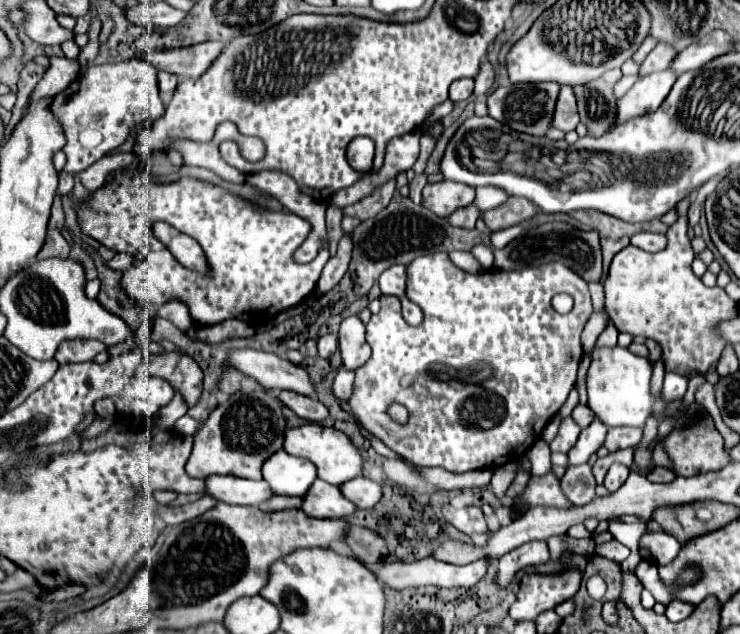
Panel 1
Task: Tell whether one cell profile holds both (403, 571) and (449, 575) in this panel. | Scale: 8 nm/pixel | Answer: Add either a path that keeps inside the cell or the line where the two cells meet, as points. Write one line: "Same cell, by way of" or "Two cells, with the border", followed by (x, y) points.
Same cell, by way of (426, 572)

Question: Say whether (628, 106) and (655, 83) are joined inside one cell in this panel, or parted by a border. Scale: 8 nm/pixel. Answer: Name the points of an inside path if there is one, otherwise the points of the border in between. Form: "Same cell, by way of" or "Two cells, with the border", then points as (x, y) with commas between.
Same cell, by way of (643, 98)

